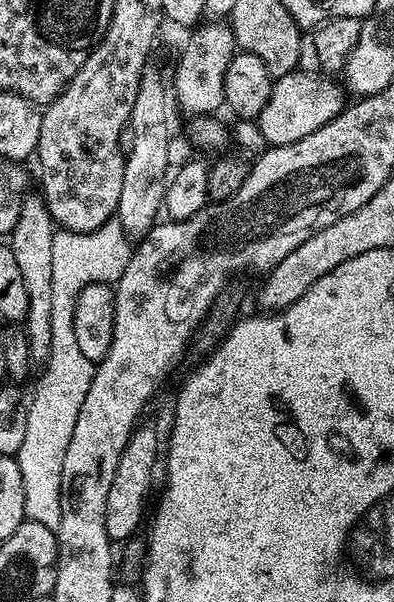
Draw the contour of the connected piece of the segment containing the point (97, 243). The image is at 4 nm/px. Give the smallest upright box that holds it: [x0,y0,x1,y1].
[17,220,133,530]

